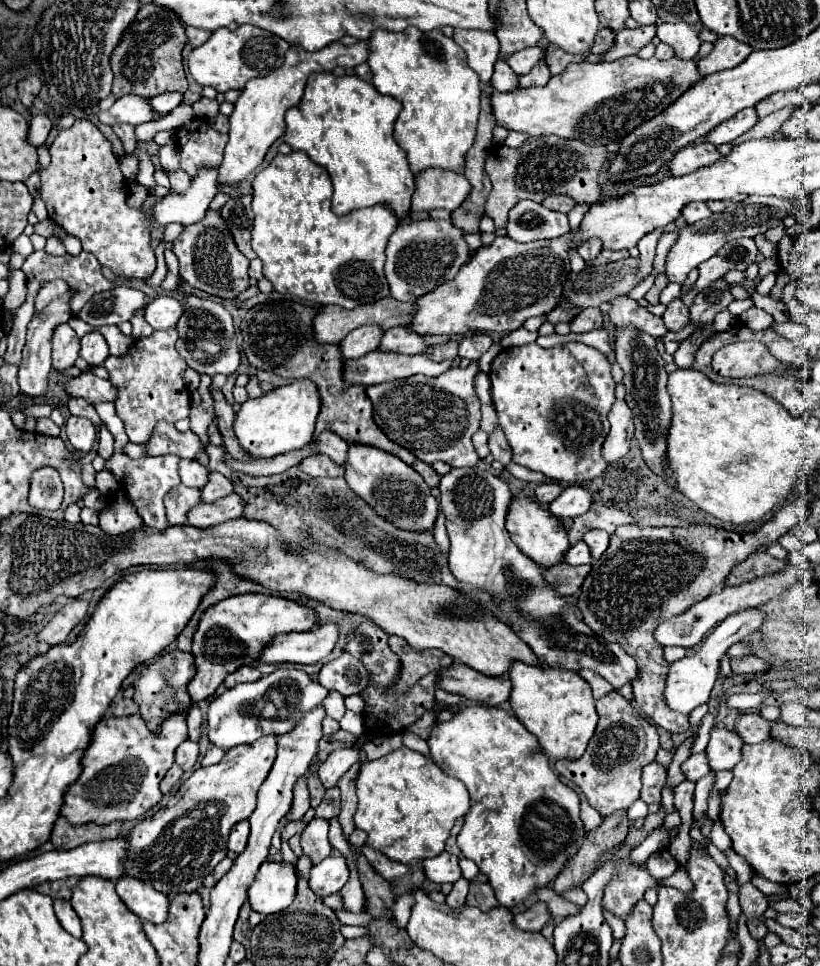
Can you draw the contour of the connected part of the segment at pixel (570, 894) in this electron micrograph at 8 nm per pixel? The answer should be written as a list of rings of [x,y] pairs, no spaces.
[[[568,889],[566,893],[560,893],[560,897],[564,897],[566,901],[570,901],[570,903],[574,903],[578,907],[584,907],[586,901],[588,901],[588,897],[586,897],[586,893],[582,889]]]

